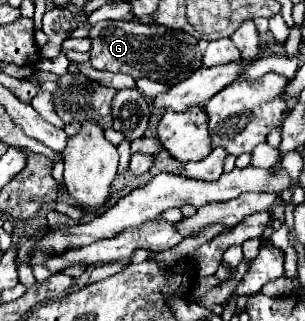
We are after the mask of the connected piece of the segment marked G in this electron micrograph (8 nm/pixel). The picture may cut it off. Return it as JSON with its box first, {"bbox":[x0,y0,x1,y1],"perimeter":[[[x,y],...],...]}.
{"bbox":[90,16,202,86],"perimeter":[[[134,16],[132,20],[104,20],[90,28],[90,64],[96,70],[122,72],[130,74],[134,80],[150,78],[172,86],[196,72],[202,66],[202,52],[198,50],[198,42],[194,36],[186,32],[176,32],[166,26],[142,24]]]}

